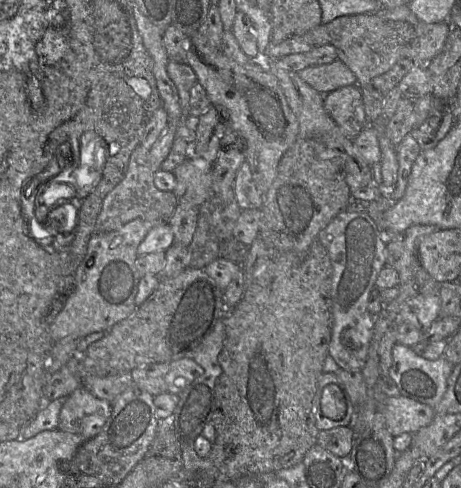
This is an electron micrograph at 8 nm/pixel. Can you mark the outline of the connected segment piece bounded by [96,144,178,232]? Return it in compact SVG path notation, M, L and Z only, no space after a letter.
M139 144L132 152L124 179L104 198L102 210L97 219L97 231L111 232L126 223L140 218L153 226L168 224L178 204L172 191L159 190L154 183L154 174L149 161L150 150Z

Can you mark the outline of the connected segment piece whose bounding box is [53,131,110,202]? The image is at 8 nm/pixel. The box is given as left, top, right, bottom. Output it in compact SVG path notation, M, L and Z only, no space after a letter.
M88 131L83 135L83 138L80 139L78 163L71 163L70 157L70 163L65 164L64 169L56 173L53 178L53 182L73 185L76 196L72 199L65 199L66 202L68 200L84 200L93 191L103 177L103 169L108 156L110 156L108 145L98 134Z

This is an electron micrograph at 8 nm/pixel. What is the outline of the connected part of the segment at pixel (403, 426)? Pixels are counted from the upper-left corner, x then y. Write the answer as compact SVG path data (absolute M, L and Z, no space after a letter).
M401 395L386 399L386 426L394 437L403 433L415 434L420 429L429 425L434 417L435 407Z

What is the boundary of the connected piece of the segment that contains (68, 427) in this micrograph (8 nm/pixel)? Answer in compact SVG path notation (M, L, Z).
M80 386L62 406L58 429L90 440L97 436L112 414L112 404Z

